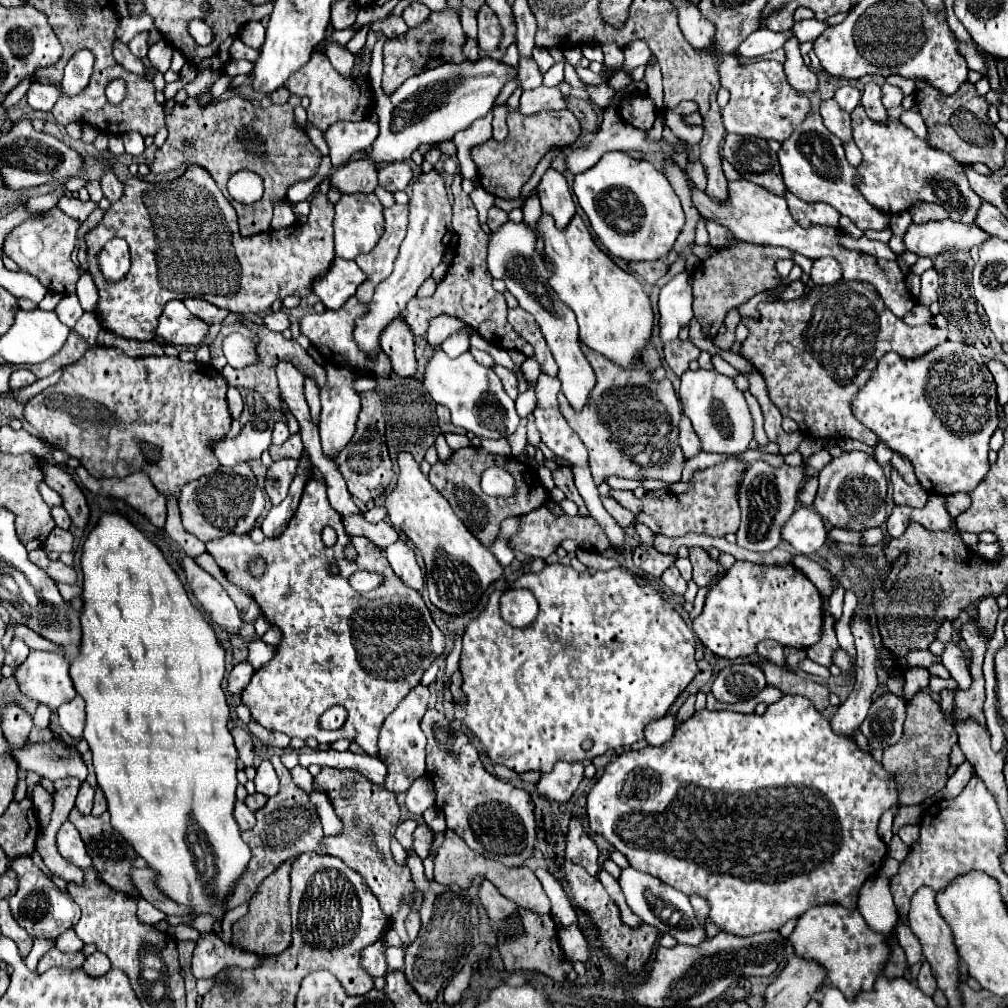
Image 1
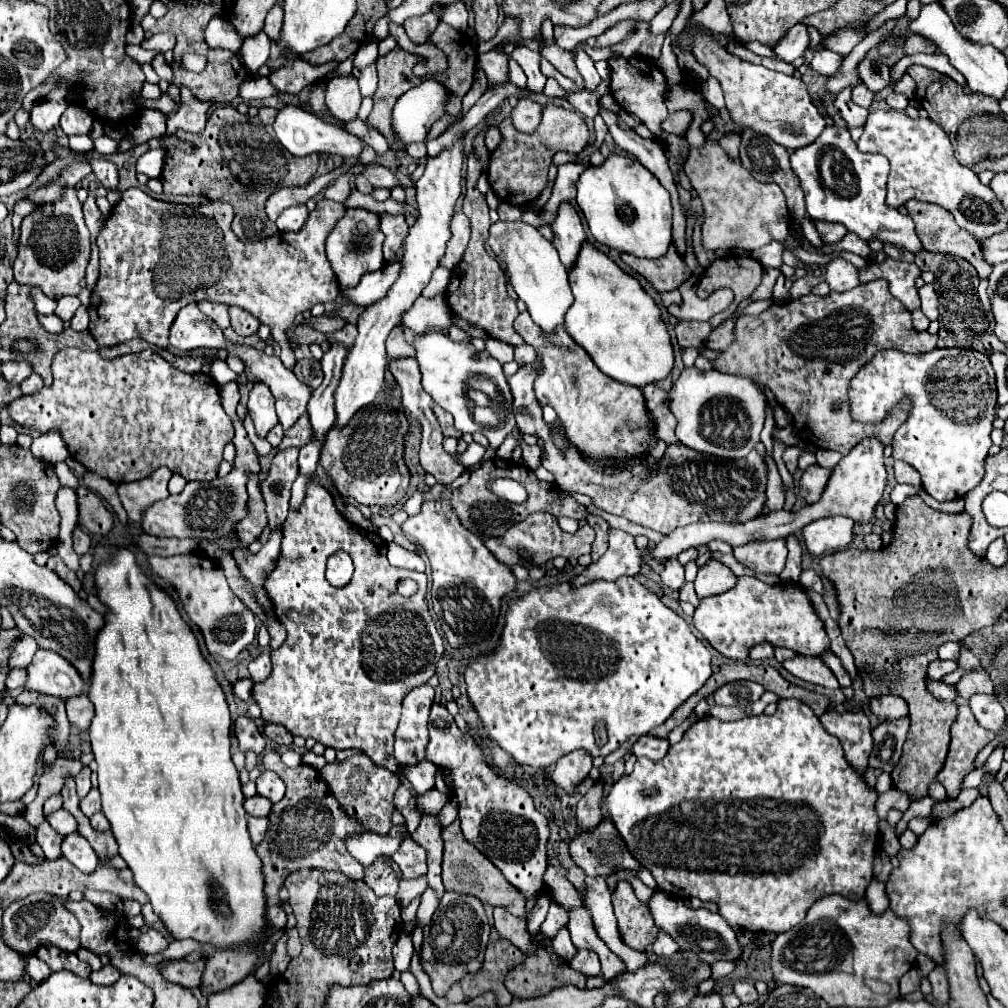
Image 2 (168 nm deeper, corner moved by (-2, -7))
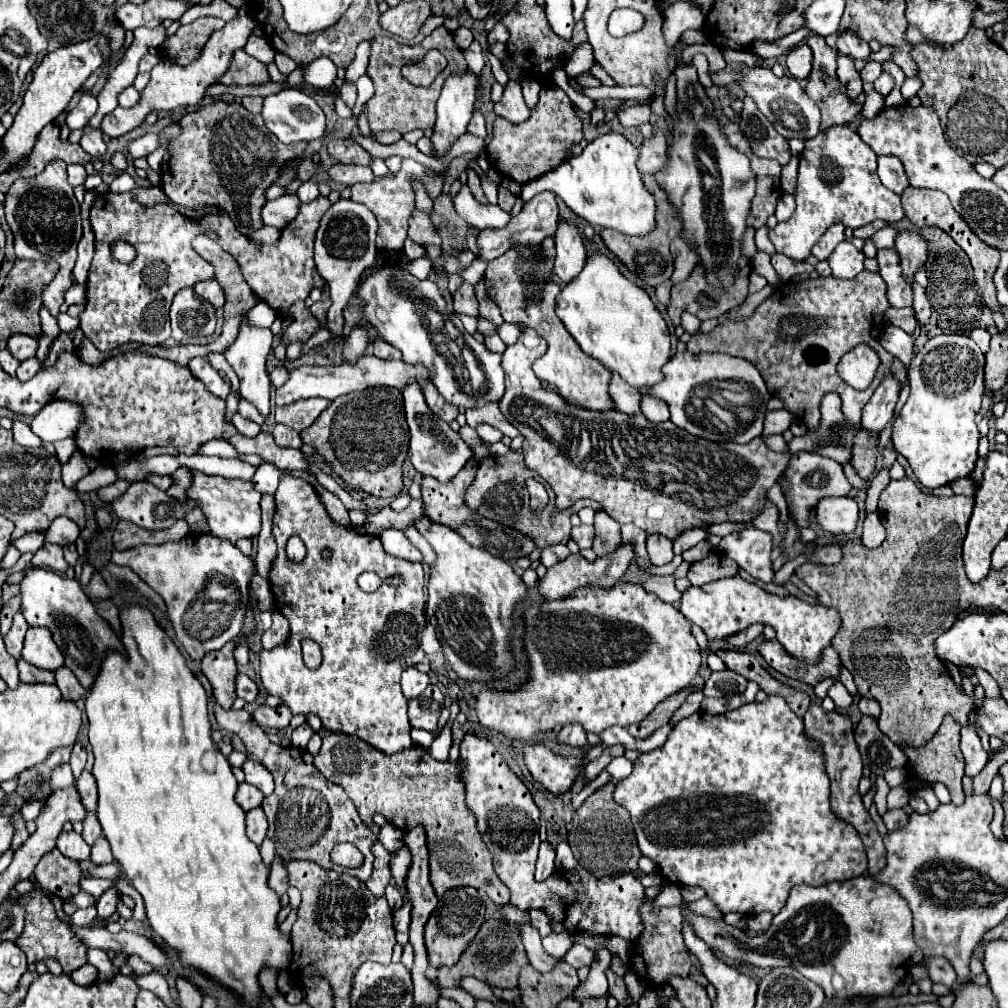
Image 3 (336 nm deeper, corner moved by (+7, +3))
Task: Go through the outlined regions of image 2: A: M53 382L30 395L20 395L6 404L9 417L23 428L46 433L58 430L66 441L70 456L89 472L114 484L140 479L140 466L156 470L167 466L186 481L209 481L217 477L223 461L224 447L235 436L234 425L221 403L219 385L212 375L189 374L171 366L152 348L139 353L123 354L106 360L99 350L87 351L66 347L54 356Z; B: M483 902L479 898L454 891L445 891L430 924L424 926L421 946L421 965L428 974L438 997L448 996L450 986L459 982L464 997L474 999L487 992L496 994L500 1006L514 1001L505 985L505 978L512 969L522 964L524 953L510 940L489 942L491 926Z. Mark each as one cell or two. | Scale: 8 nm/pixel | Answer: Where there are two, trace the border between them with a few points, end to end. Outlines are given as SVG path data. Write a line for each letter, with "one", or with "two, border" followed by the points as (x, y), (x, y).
A: one
B: two, border (489, 942), (479, 969), (472, 974), (466, 974), (458, 981)

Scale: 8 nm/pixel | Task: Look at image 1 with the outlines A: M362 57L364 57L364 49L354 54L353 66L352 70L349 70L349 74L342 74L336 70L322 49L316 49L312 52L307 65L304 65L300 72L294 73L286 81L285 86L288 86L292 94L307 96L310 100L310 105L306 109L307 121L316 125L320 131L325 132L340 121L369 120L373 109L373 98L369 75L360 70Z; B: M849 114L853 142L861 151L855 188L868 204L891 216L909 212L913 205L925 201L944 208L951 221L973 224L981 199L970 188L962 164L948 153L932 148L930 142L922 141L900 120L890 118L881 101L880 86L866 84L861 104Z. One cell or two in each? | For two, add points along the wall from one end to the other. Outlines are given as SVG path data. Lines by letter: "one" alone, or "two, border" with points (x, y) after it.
A: one
B: two, border (861, 103), (866, 114), (876, 123), (885, 123), (891, 118)

